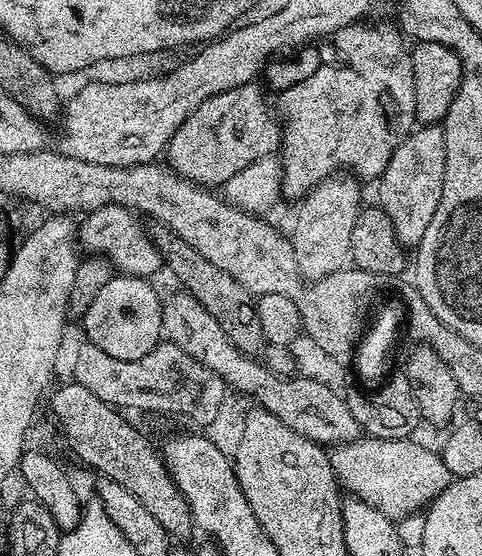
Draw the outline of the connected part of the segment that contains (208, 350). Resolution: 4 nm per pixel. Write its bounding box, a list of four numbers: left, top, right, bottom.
[162,291,361,447]

